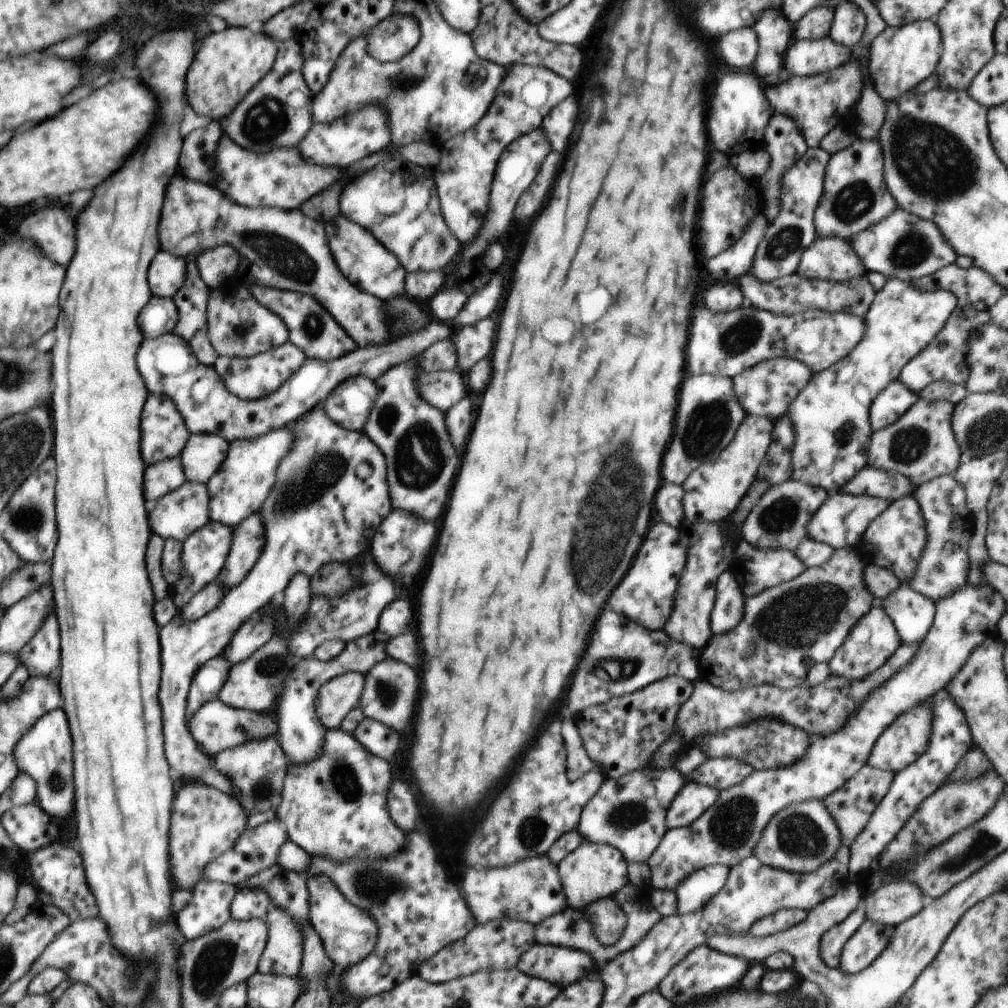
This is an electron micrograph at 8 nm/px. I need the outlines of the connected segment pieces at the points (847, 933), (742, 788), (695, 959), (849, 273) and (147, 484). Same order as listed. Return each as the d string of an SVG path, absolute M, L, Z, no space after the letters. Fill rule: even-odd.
M860 907L849 914L848 918L839 922L835 927L822 933L820 939L820 956L826 966L838 966L840 952L844 948L844 942L858 930L858 927L866 920L865 910Z
M990 585L980 586L964 586L960 592L940 600L936 606L936 618L934 618L934 626L930 628L926 640L920 644L922 648L916 652L916 658L904 668L899 670L900 674L888 679L886 684L873 690L866 701L859 706L856 714L850 717L848 724L835 732L832 736L824 738L816 738L812 736L809 744L810 750L806 754L806 758L795 762L788 768L779 768L778 770L754 770L754 772L745 778L740 784L730 787L729 789L719 791L716 802L699 816L691 825L678 827L667 830L664 838L660 841L655 853L647 860L651 870L651 886L660 890L668 890L675 892L680 883L695 870L708 865L722 865L732 868L745 858L753 854L764 827L770 822L770 819L785 806L804 802L807 800L822 801L831 792L840 788L849 778L852 778L860 768L867 764L868 754L872 752L872 746L880 738L880 734L884 732L886 726L890 726L894 719L902 712L910 710L912 706L920 704L926 698L930 698L932 694L936 694L938 690L942 690L952 680L952 676L956 674L956 670L960 670L960 666L966 662L966 658L970 656L970 652L984 642L984 639L990 635L990 630L996 628L998 620L1004 614L1004 600L994 592Z
M702 943L693 948L684 957L684 960L675 964L668 974L665 974L657 988L660 990L660 994L664 994L664 998L668 998L674 1006L684 1006L684 1004L692 1002L694 996L708 996L708 994L712 996L722 990L730 990L742 980L746 970L749 970L750 962L745 959L740 960L740 958L712 950Z
M836 237L816 238L802 253L797 272L798 276L811 281L844 282L866 274L864 262L853 252L851 242Z
M180 456L156 462L156 464L148 466L146 474L144 474L144 494L146 494L146 500L156 502L164 494L179 489L184 484L184 481Z

